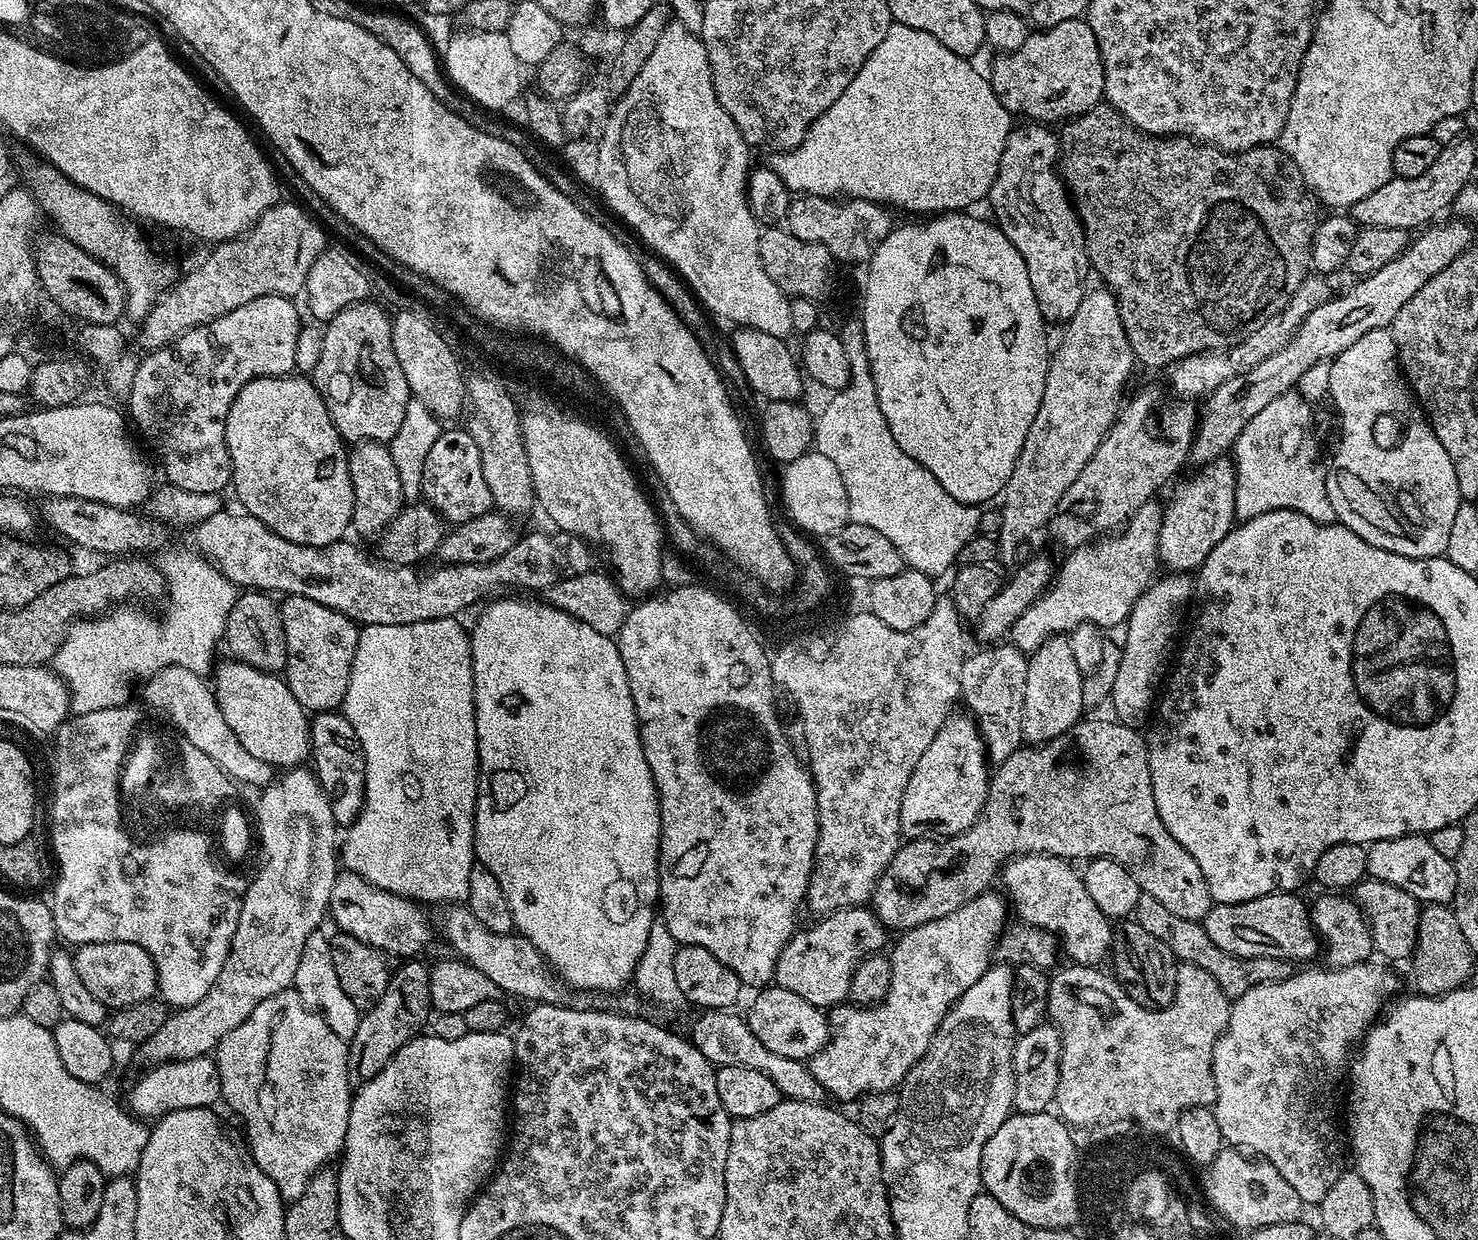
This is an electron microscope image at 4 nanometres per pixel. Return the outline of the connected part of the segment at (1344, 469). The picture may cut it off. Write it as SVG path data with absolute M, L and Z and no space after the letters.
M1379 328L1370 330L1370 334L1362 334L1362 338L1358 338L1358 342L1354 342L1346 350L1342 350L1342 354L1338 354L1331 363L1327 395L1336 403L1336 408L1340 411L1340 428L1344 431L1340 436L1340 445L1336 448L1336 457L1332 460L1332 468L1330 464L1326 472L1326 494L1330 498L1330 506L1334 506L1337 521L1345 528L1354 530L1354 534L1358 534L1358 538L1370 542L1370 546L1378 546L1382 550L1390 550L1394 554L1402 554L1419 560L1425 560L1431 556L1444 556L1448 546L1450 522L1454 522L1454 513L1462 503L1460 483L1456 477L1456 462L1450 458L1450 454L1446 454L1446 446L1442 446L1442 442L1438 442L1431 424L1424 415L1423 408L1420 407L1408 381L1404 379L1391 331L1388 328Z

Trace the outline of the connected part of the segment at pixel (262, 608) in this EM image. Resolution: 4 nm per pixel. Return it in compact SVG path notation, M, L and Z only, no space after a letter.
M259 590L241 591L224 623L222 640L225 645L228 643L233 661L249 664L263 672L279 673L287 663L288 651L280 609L277 601L269 593Z

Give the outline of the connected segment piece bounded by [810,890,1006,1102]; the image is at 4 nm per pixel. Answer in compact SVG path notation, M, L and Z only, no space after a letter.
M992 890L985 891L958 906L958 910L946 914L943 920L907 929L901 935L904 937L890 951L892 977L883 999L871 1006L836 1006L827 1013L826 1021L830 1029L828 1041L810 1060L812 1077L823 1091L825 1088L836 1100L856 1102L869 1094L893 1091L904 1083L908 1071L919 1062L922 1054L926 1054L942 1018L993 963L992 951L997 951L1001 933L1006 928L1005 897L1001 896L995 896Z

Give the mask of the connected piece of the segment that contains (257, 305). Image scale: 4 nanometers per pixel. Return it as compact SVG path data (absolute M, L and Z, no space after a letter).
M263 296L262 298L254 298L254 302L246 302L246 306L238 306L238 310L230 310L226 314L222 314L218 318L214 318L210 322L206 322L205 324L199 324L196 328L191 328L189 332L183 332L181 336L178 337L177 340L173 340L172 343L167 344L165 348L158 348L152 351L149 351L147 353L148 356L145 358L144 361L137 363L135 365L136 373L134 374L134 378L132 379L132 383L130 387L127 389L128 392L128 408L127 411L130 413L130 420L131 423L134 425L136 423L136 428L138 431L141 432L142 435L144 435L144 440L146 443L149 444L150 447L152 447L152 452L154 455L157 456L158 459L160 459L160 464L162 467L164 467L164 476L169 485L174 488L181 488L182 490L190 490L194 494L220 494L223 493L223 488L227 489L229 485L232 483L232 463L230 462L228 458L228 447L226 446L224 442L224 416L226 413L228 413L228 407L232 404L233 398L236 396L238 390L242 388L246 384L246 382L250 382L251 380L257 380L258 378L262 378L263 376L286 376L289 375L293 371L292 368L296 364L296 351L300 348L300 312L298 309L295 308L294 305L292 305L293 301L289 299L287 296Z

